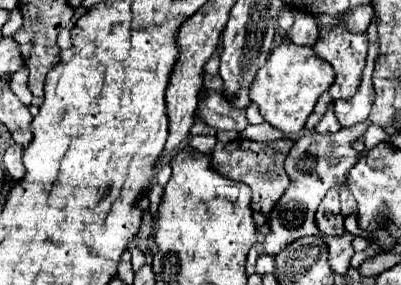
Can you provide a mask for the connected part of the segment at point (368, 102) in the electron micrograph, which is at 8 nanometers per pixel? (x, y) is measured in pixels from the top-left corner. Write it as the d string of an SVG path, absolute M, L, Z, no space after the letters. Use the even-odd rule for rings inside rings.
M373 18L371 26L367 28L367 38L369 38L369 54L367 54L367 66L363 70L363 80L361 86L357 90L357 94L351 100L337 100L333 110L335 116L341 124L341 128L351 128L355 124L361 124L369 118L369 110L373 106L373 84L371 84L371 76L373 76L373 62L377 58L377 22Z

